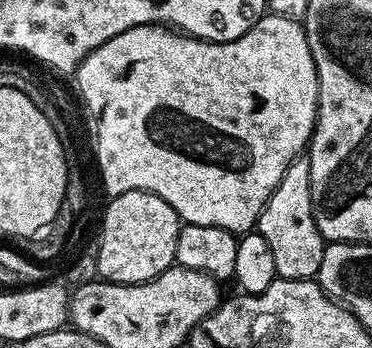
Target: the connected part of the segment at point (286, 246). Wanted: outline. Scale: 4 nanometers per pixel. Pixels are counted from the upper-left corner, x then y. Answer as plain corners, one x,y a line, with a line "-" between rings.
306,155
296,156
285,170
281,182
277,182
273,194
261,210
257,230
269,244
269,250
273,250
276,277
284,280
310,280
318,277
325,241
313,218
311,161

